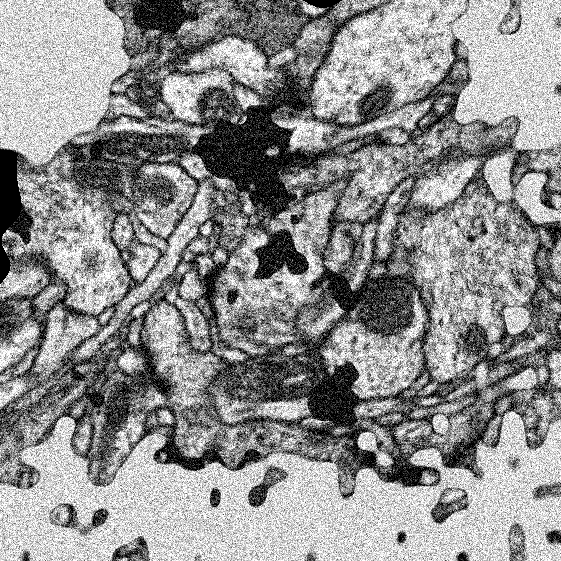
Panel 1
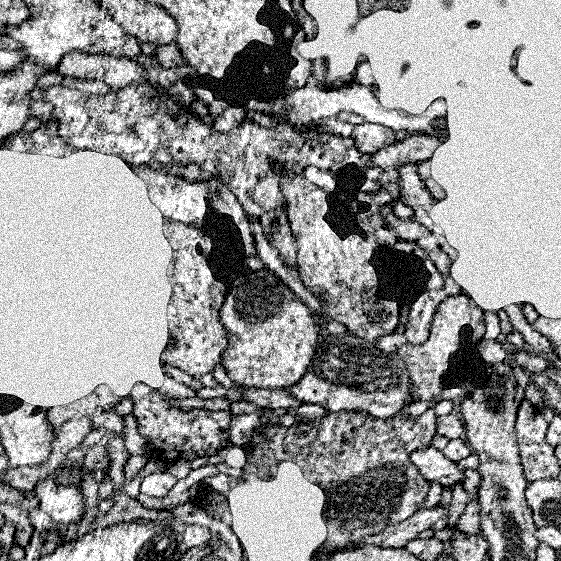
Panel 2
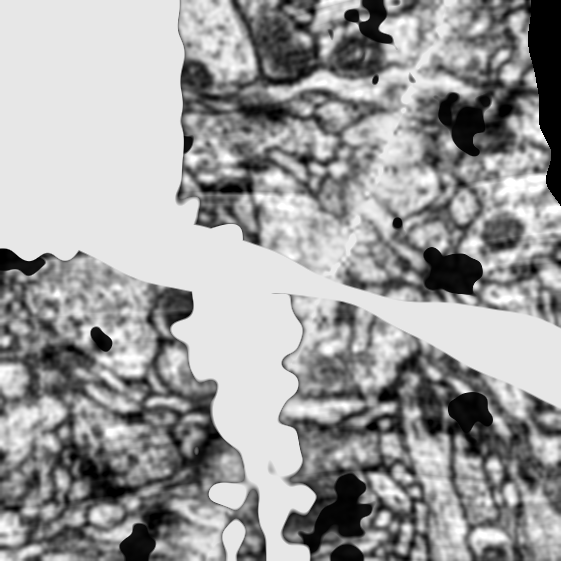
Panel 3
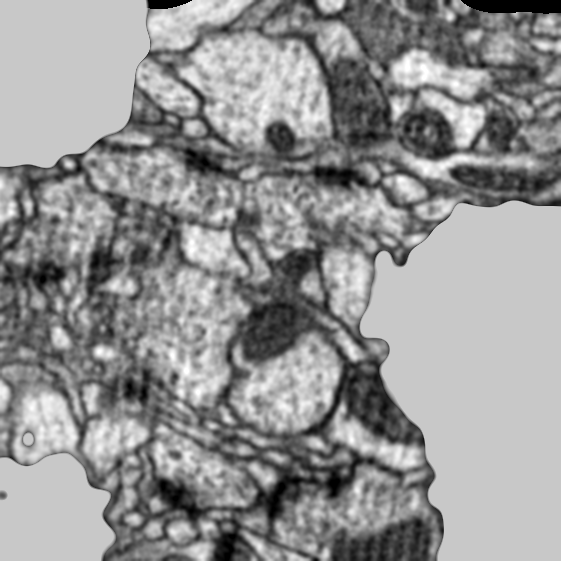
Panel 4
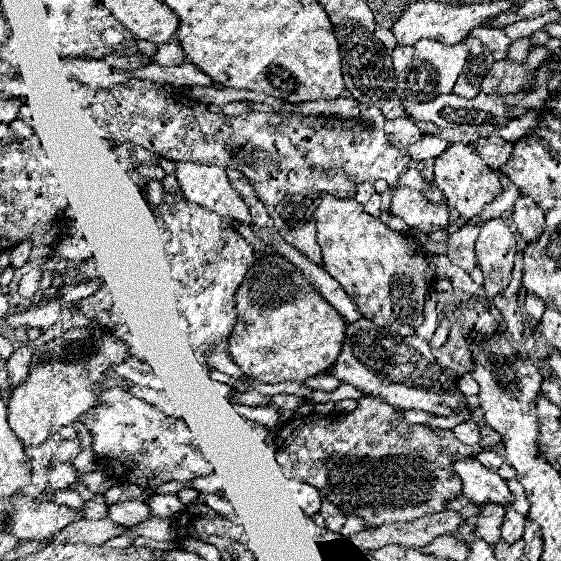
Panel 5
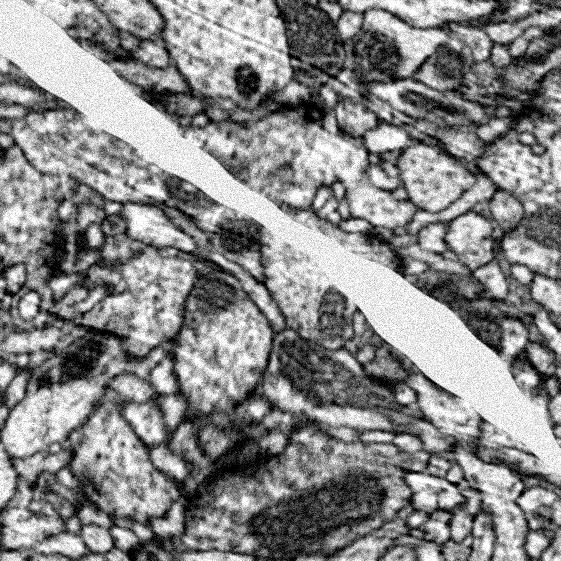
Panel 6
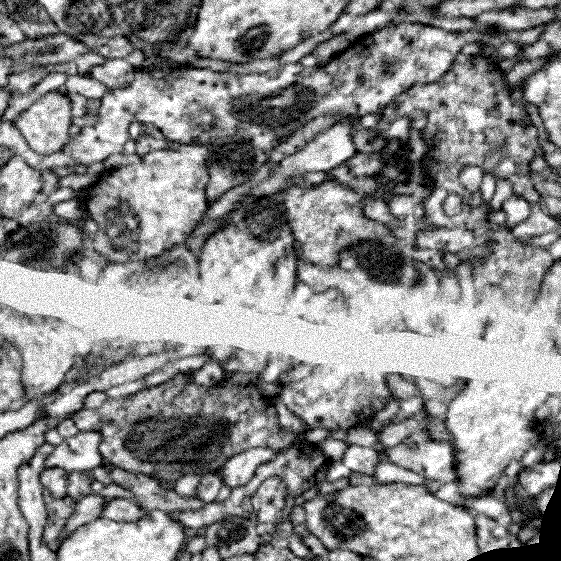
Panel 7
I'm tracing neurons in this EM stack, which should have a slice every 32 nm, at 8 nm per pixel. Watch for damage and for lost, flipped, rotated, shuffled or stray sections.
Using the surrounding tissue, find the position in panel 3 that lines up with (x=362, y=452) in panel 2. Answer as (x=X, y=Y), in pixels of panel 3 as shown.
(x=315, y=458)

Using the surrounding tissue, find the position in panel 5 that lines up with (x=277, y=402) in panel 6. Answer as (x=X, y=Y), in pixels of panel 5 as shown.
(x=351, y=380)

